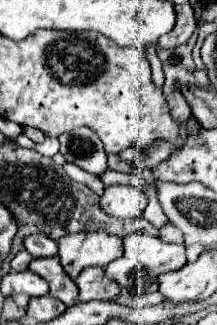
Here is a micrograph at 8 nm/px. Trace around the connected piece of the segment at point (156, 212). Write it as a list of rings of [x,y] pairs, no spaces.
[[[148,187],[146,195],[148,195],[148,207],[144,209],[144,219],[148,219],[156,229],[162,229],[164,225],[168,225],[168,217],[164,215],[164,211],[156,199],[156,189]]]

